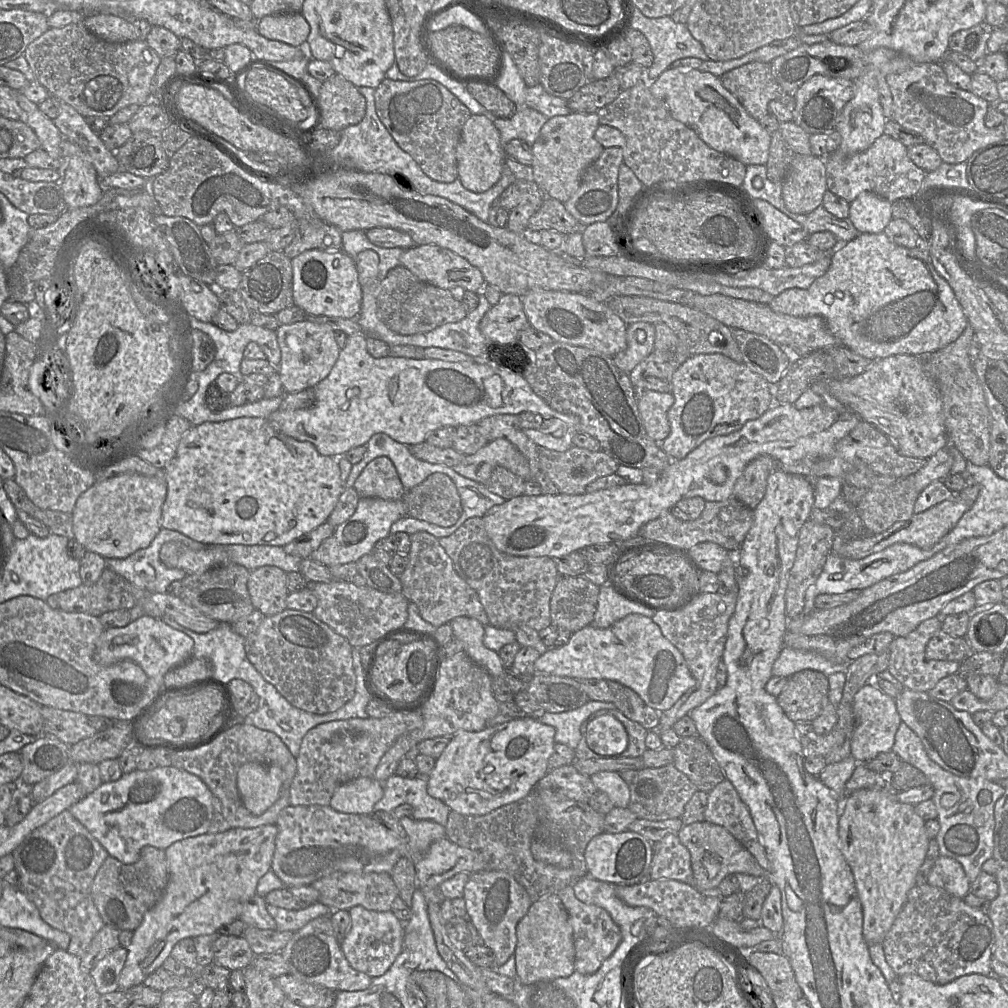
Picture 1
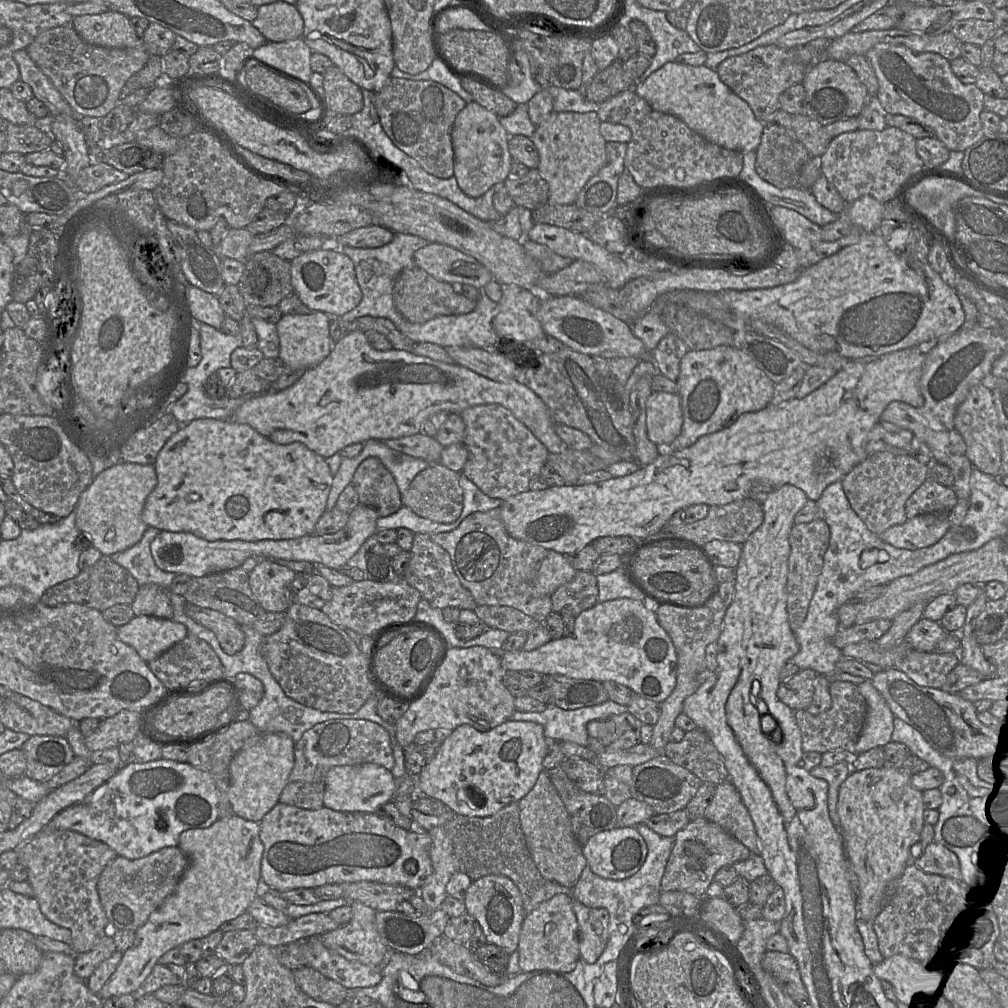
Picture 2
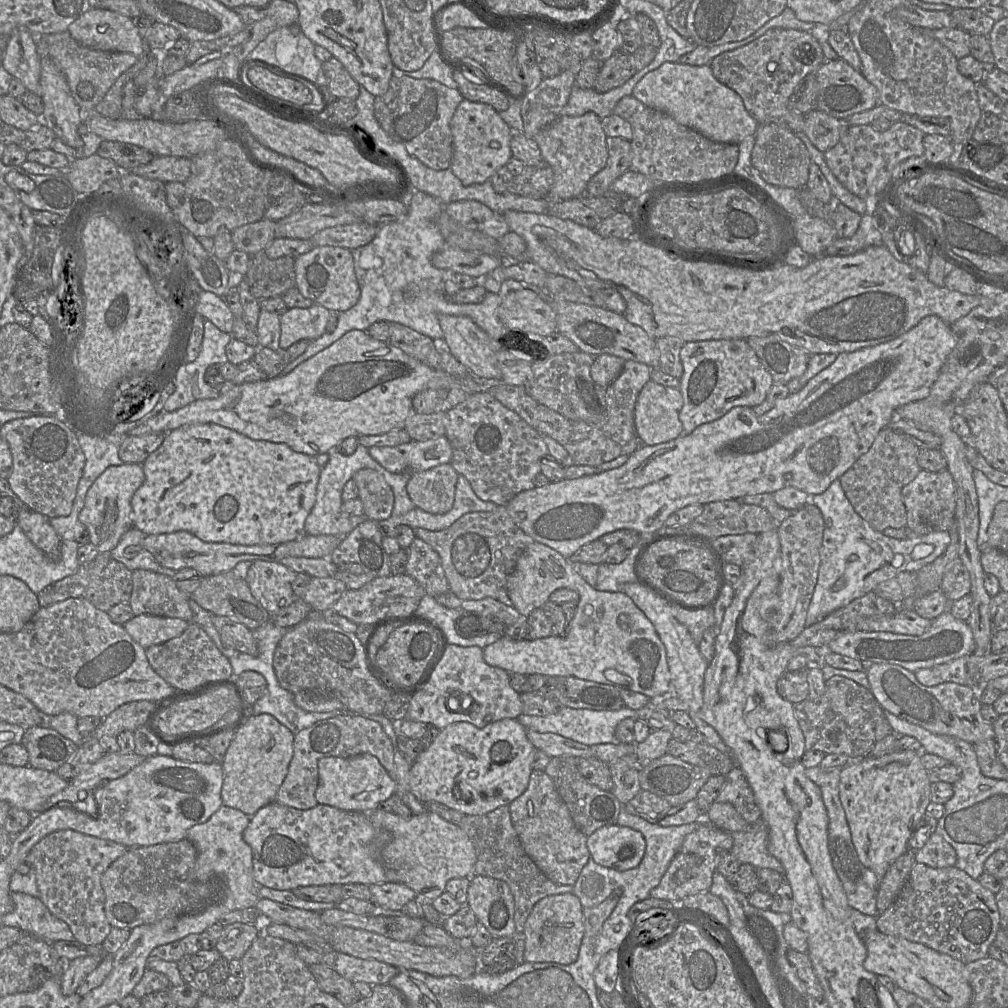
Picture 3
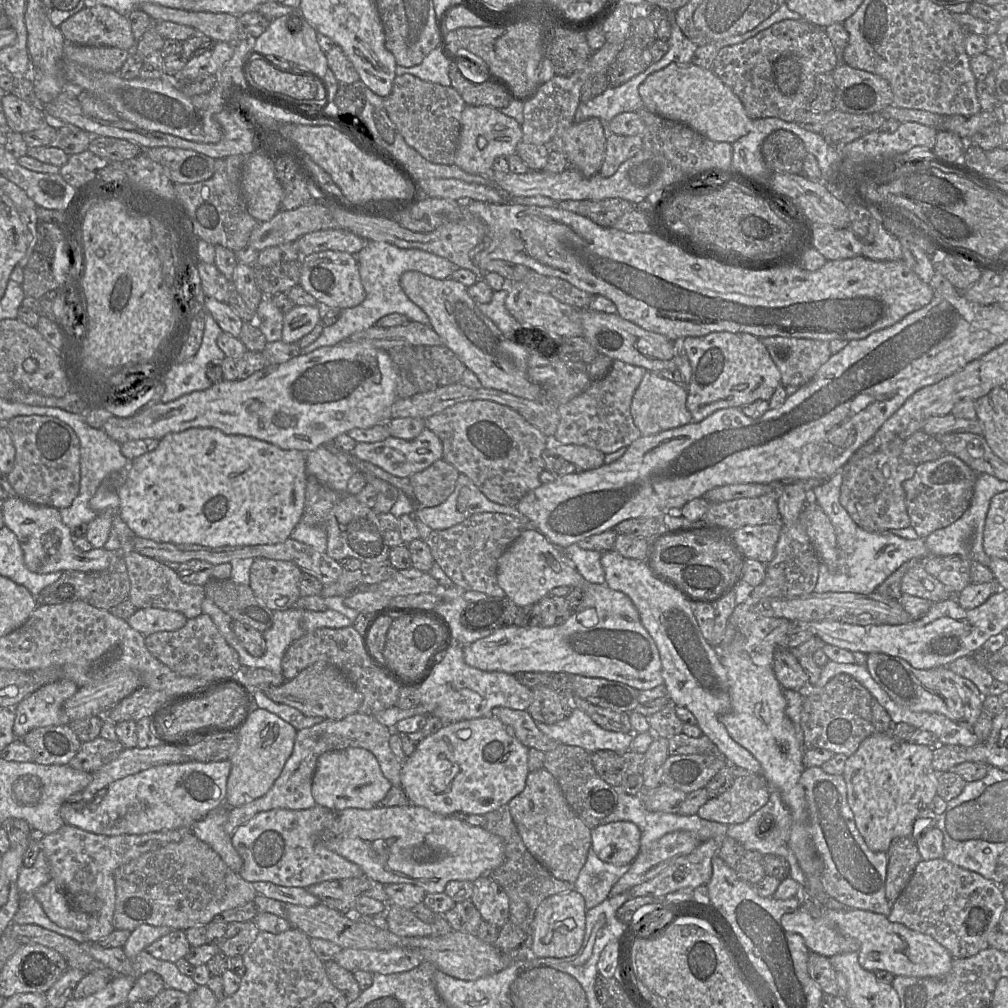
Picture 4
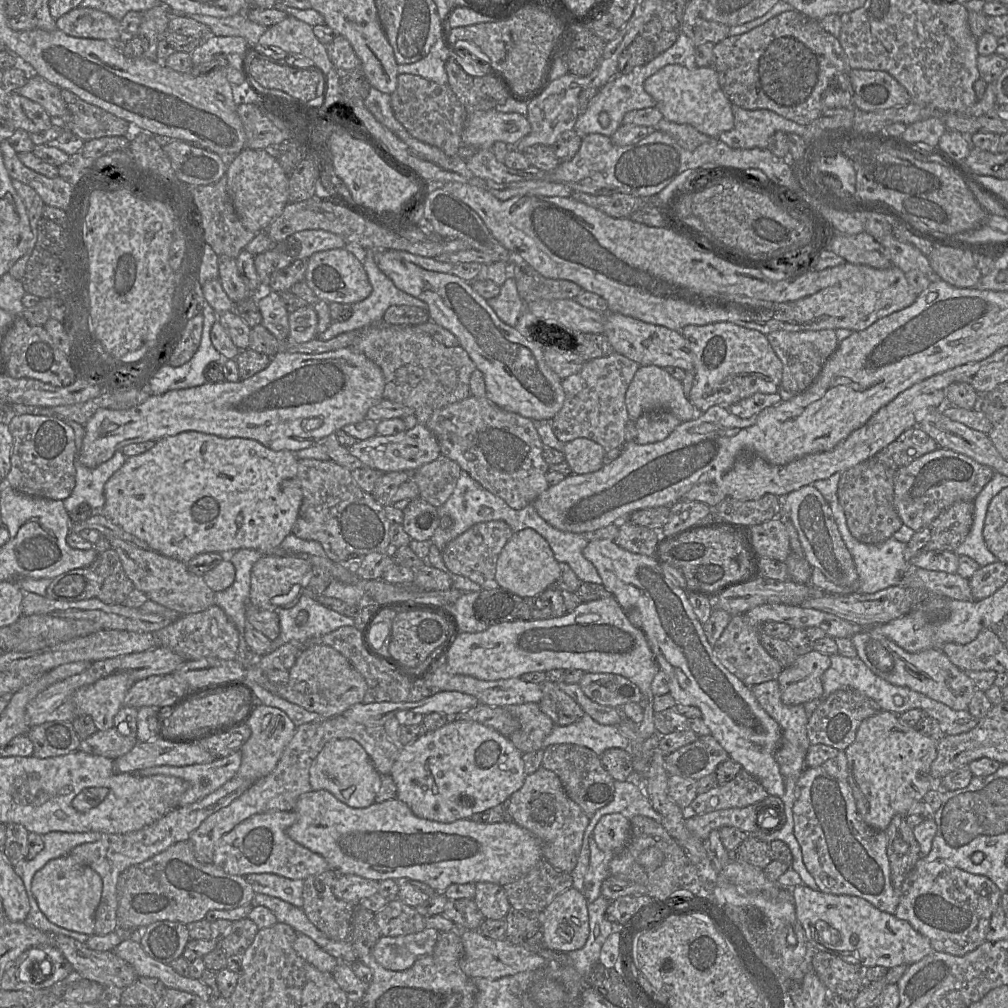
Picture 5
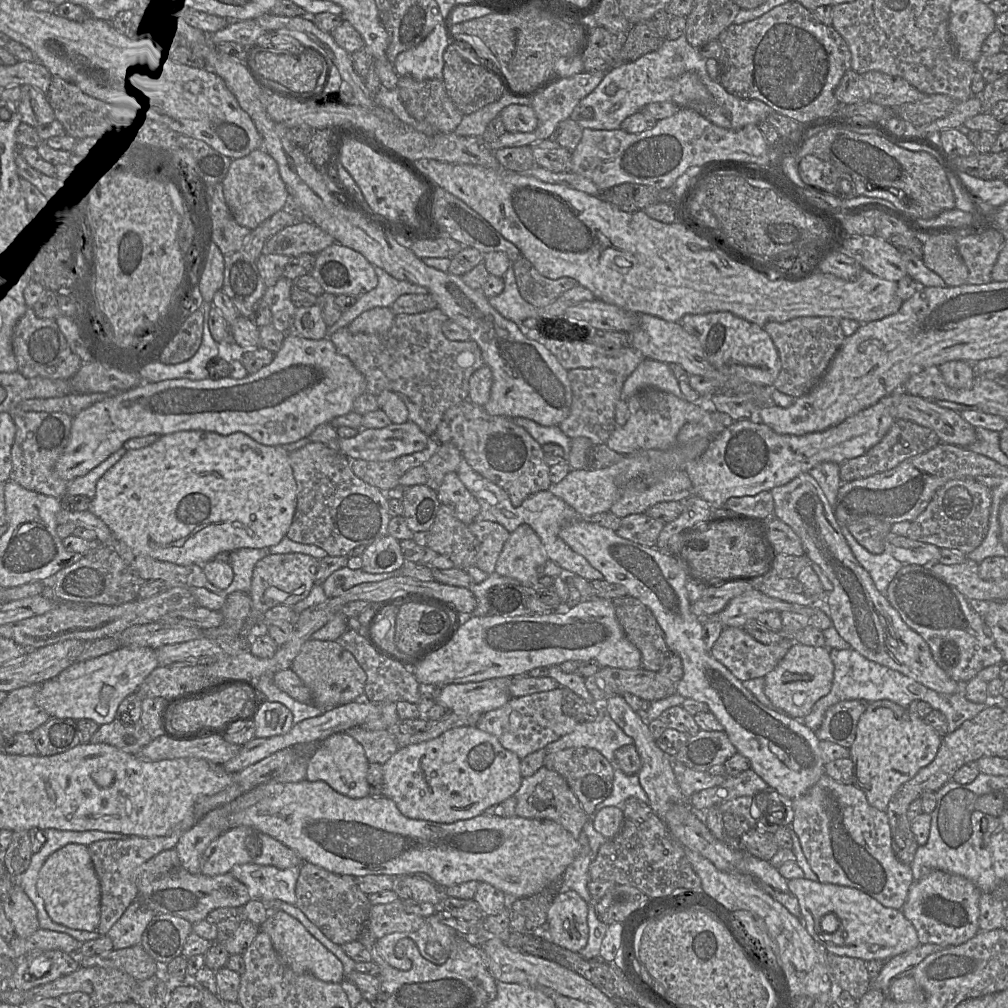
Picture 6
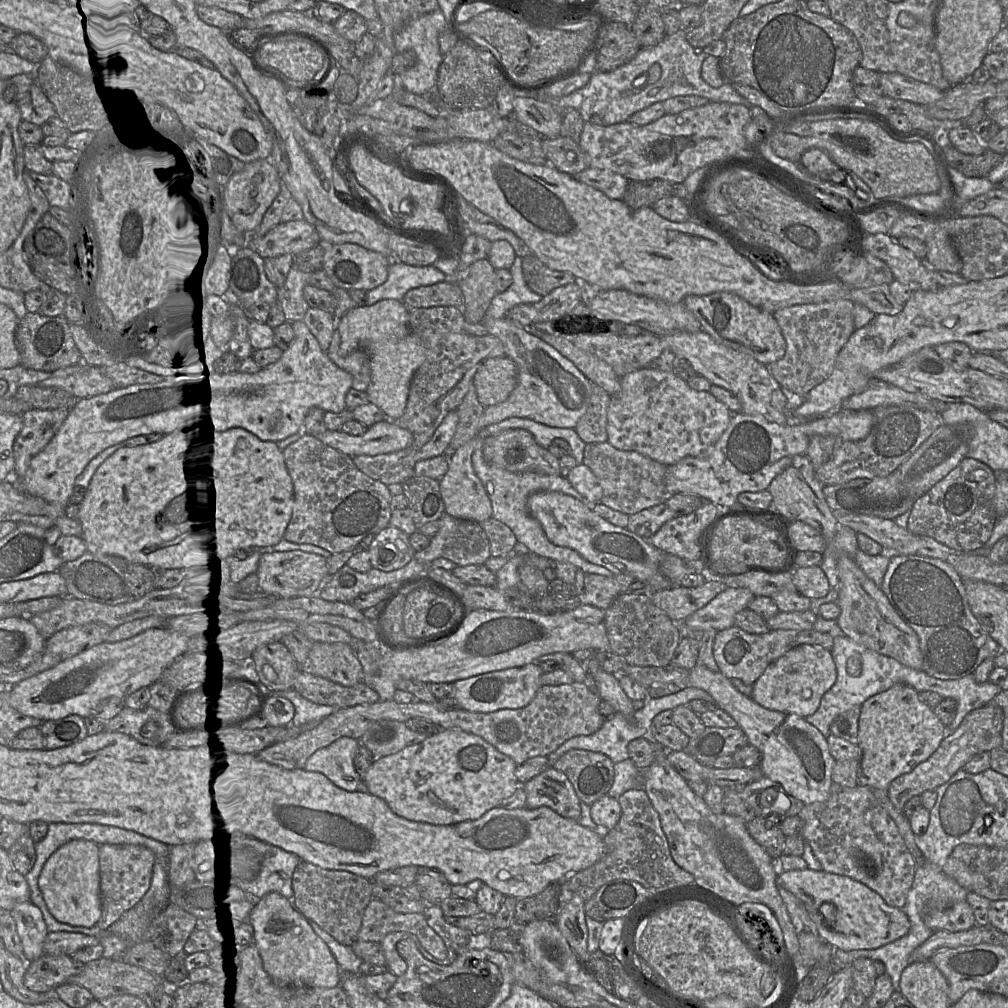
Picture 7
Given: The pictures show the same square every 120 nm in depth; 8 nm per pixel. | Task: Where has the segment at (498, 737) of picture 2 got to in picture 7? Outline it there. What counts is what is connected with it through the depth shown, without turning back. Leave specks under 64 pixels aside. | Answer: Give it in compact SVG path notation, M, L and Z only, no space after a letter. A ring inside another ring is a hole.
M439 729L420 743L375 759L364 776L362 789L383 799L396 815L405 819L434 825L453 825L477 820L510 797L520 787L515 776L516 766L512 758L477 735L460 729Z

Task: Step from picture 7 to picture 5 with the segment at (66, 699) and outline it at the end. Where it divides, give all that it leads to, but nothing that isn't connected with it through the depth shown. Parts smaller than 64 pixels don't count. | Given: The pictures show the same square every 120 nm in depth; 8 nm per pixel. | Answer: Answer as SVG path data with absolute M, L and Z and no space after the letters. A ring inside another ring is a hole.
M114 673L83 686L74 695L80 716L92 717L98 731L114 727L114 718L135 681L127 673Z

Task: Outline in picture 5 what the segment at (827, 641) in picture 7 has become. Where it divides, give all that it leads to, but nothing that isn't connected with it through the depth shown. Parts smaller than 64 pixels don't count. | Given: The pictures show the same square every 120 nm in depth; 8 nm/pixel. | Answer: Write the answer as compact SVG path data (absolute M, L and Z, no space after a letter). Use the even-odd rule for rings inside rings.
M745 614L732 616L728 626L713 647L721 664L748 687L777 680L783 670L779 661L771 657L761 645L759 625L750 621Z

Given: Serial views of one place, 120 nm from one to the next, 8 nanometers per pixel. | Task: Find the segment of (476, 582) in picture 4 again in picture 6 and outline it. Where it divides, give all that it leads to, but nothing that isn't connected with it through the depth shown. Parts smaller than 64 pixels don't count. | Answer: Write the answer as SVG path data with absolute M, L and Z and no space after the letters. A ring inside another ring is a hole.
M479 521L468 525L478 541L475 566L487 575L495 571L496 562L511 533L493 521Z

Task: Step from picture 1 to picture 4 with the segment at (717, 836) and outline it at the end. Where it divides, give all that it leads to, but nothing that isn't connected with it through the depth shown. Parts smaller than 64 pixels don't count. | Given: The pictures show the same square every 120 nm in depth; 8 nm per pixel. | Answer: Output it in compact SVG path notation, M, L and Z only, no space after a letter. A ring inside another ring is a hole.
M708 839L687 855L678 857L657 876L633 886L632 897L664 898L683 888L695 889L707 885L712 876L712 858L718 853L720 839Z

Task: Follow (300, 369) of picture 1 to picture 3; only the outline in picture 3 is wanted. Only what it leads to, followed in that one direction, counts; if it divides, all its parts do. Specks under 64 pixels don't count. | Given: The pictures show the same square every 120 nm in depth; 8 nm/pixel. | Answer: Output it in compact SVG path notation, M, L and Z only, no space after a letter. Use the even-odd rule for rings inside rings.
M313 304L308 308L288 308L280 316L279 347L287 349L302 340L316 340L326 332L330 310Z

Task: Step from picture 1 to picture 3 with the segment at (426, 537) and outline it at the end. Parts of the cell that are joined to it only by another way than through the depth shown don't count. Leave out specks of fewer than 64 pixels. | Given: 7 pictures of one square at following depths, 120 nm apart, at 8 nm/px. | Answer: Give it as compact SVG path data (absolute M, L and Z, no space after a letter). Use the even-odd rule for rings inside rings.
M415 537L407 550L406 574L418 582L426 594L437 597L450 591L440 556L431 546Z

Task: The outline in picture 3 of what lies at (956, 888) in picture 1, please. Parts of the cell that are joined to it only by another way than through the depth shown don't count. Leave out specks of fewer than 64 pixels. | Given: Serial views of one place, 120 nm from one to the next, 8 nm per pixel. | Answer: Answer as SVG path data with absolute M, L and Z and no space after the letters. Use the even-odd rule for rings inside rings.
M935 831L926 844L915 852L915 861L932 868L945 868L956 865L957 854L954 848Z

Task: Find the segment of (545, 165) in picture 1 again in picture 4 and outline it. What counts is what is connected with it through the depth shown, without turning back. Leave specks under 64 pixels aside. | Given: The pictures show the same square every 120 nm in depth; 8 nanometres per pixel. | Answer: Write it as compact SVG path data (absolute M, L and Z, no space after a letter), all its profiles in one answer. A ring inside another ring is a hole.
M591 117L583 122L572 124L564 133L556 135L548 144L550 150L563 153L569 162L569 167L577 169L583 176L591 177L598 174L606 152L606 134L601 121Z

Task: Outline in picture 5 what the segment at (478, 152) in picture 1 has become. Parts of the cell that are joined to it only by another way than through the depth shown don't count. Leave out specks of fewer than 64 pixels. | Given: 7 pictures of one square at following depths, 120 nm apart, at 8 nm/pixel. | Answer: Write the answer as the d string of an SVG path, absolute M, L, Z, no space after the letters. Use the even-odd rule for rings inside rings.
M495 109L468 112L457 155L466 160L480 149L490 149L497 141L512 147L530 132L527 117L516 112L503 113Z

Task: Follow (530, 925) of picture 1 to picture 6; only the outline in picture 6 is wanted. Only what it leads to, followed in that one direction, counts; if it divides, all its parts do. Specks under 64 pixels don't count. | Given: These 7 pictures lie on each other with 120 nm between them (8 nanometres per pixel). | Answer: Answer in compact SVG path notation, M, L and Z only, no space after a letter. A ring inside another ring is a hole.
M561 889L548 910L545 939L572 952L579 952L589 937L587 917L588 903L575 891Z

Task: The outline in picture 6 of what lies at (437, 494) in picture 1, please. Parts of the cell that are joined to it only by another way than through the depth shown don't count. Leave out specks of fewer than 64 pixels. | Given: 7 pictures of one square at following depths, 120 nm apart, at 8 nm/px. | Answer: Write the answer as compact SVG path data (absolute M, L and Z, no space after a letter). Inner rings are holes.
M451 443L440 444L435 454L422 464L428 475L426 485L438 491L445 475L449 472L457 472L462 458L460 450L455 445Z

